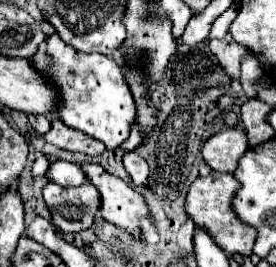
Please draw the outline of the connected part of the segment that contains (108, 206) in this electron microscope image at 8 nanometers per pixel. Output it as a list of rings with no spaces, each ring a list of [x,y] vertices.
[[[81,163],[81,169],[87,173],[89,183],[97,187],[99,197],[101,197],[101,215],[103,219],[115,223],[117,227],[129,231],[131,235],[139,237],[139,219],[145,217],[149,219],[149,209],[133,187],[129,187],[125,181],[119,177],[107,173],[101,165],[97,163]]]

